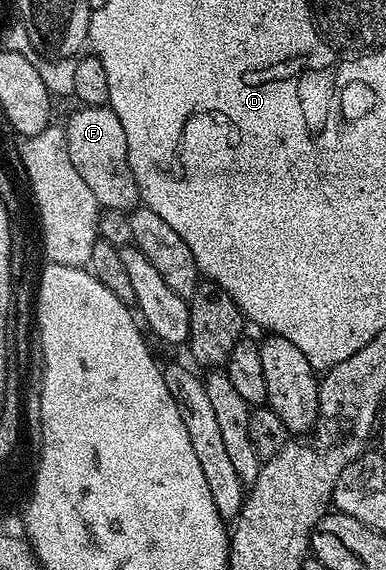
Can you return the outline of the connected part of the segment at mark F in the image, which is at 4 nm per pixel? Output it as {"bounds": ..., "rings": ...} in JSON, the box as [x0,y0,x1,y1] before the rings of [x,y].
{"bounds":[65,106,140,213],"rings":[[[110,106],[76,107],[76,112],[65,121],[70,161],[83,181],[93,190],[100,209],[112,208],[126,213],[140,203],[137,182],[127,161],[127,143],[121,118]]]}

